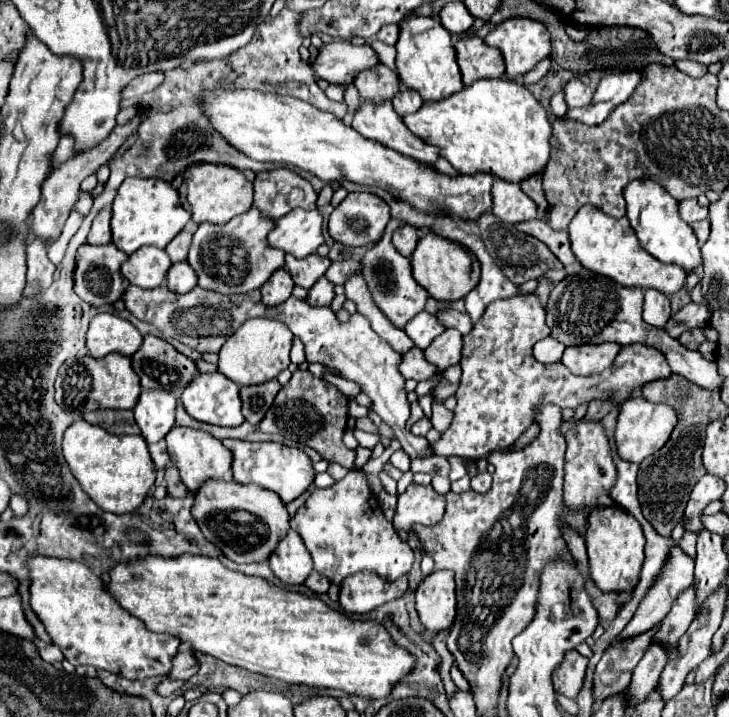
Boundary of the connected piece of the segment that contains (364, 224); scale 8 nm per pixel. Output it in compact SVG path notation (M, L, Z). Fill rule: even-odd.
M349 193L329 217L329 235L349 247L373 245L389 223L389 205L373 193Z

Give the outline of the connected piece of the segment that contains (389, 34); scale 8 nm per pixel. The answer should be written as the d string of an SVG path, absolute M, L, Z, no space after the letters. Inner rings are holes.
M383 25L383 29L379 29L377 33L377 39L381 39L387 45L395 45L397 37L399 37L399 25Z

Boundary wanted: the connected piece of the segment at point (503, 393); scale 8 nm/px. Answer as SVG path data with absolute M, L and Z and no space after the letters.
M535 293L499 299L485 309L471 333L463 337L463 375L455 393L457 407L453 411L449 429L439 441L429 445L433 455L483 459L495 449L513 447L521 433L525 433L533 423L533 413L539 405L553 403L561 409L577 409L585 401L607 397L615 403L623 403L629 399L633 389L671 375L663 353L647 345L623 347L611 369L591 377L571 375L563 363L537 363L531 355L531 349L539 339L549 335L545 317L547 311Z

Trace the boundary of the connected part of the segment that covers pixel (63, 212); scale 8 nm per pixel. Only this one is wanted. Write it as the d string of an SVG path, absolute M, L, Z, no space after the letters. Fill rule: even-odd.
M135 115L135 121L129 121L125 125L117 125L115 127L115 133L111 133L111 137L107 137L107 141L103 141L103 145L99 145L99 149L95 149L93 153L81 153L79 157L75 159L69 159L67 163L59 165L57 169L53 169L47 177L47 181L43 181L43 189L41 189L41 199L39 203L35 205L35 209L31 211L33 215L33 235L37 237L43 237L43 239L51 239L51 237L59 237L61 235L61 229L63 229L63 223L67 221L69 213L71 213L71 207L75 205L75 201L79 199L79 185L85 177L89 177L91 173L95 173L101 165L105 165L117 151L119 147L137 131L141 123L141 117Z

